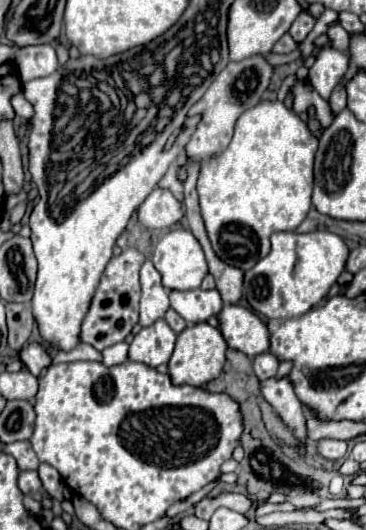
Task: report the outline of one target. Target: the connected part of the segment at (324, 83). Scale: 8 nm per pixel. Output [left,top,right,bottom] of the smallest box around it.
[308,48,350,100]

